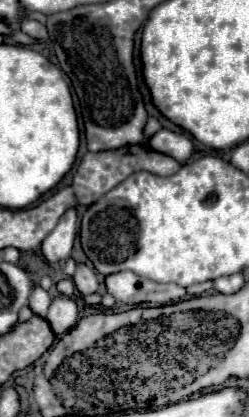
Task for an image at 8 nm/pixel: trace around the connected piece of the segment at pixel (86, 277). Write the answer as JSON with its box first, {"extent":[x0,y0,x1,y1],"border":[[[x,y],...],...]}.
{"extent":[73,264,99,296],"border":[[[77,264],[77,272],[73,276],[73,282],[77,286],[77,290],[87,296],[87,294],[95,294],[99,290],[99,280],[93,268],[85,266],[85,264]]]}

